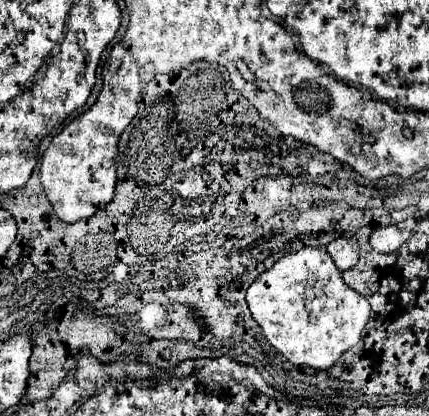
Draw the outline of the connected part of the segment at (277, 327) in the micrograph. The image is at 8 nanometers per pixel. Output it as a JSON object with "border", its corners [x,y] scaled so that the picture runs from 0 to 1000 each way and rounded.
{"border":[[[706,596],[697,606],[664,611],[655,625],[646,625],[636,644],[613,654],[594,673],[594,683],[580,688],[576,731],[590,755],[590,769],[613,788],[618,813],[674,870],[683,870],[688,880],[720,880],[734,889],[772,885],[795,861],[800,846],[809,846],[837,822],[841,793],[851,788],[865,750],[860,726],[800,678],[795,654],[781,644],[772,615],[762,615],[762,606],[744,596]]]}

